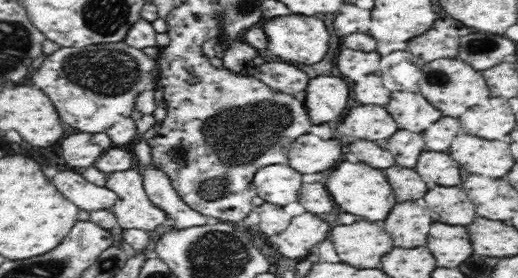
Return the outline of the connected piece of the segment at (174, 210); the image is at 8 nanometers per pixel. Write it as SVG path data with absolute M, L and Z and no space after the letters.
M150 164L143 171L142 177L148 199L160 210L166 212L166 218L174 220L172 230L206 225L206 216L184 203L183 198L176 194L166 174L162 174L158 168Z

